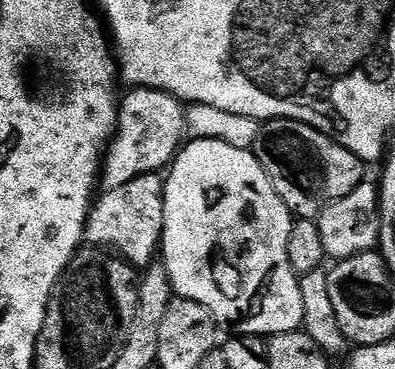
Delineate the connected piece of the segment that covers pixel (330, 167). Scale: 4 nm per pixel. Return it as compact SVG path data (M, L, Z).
M269 119L260 126L257 133L255 146L253 148L257 161L261 165L261 169L265 169L265 173L269 177L269 181L273 185L278 202L283 202L289 210L292 211L292 216L301 219L315 219L323 210L333 201L341 201L341 197L349 197L349 193L353 193L353 189L357 189L357 185L361 185L365 181L365 164L363 160L357 158L353 153L349 153L349 149L342 147L335 139L329 138L325 133L321 133L317 129L313 129L309 125L305 125L301 121L293 121L292 119Z

